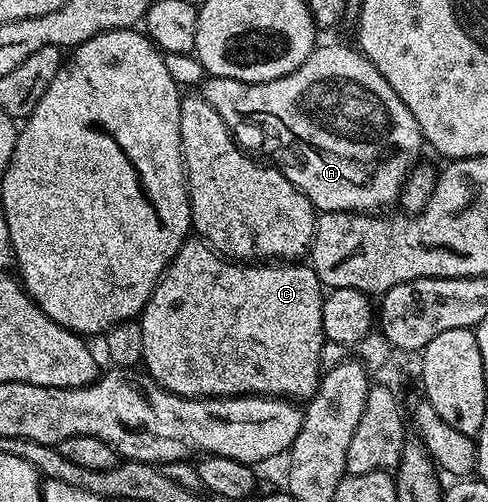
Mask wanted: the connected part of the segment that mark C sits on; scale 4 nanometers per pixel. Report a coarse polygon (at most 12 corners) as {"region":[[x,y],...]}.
{"region":[[186,238],[139,316],[143,367],[188,399],[308,401],[312,266]]}

